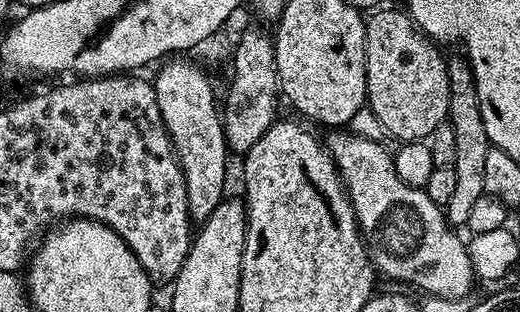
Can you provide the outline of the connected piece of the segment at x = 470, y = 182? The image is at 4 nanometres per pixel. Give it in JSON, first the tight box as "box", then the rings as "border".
{"box":[443,57,491,228],"border":[[[468,57],[448,59],[449,67],[449,113],[447,120],[451,128],[455,128],[455,189],[451,192],[451,200],[443,208],[446,219],[453,228],[466,225],[471,216],[471,208],[475,208],[475,200],[485,193],[485,177],[483,168],[487,164],[487,152],[491,143],[487,136],[487,128],[483,125],[483,112],[479,108],[479,92],[475,84],[473,69],[469,66]]]}

